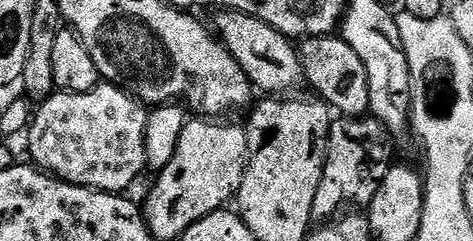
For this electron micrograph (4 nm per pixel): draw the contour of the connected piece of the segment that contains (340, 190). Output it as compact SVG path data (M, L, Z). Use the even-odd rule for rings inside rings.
M339 116L330 127L320 187L316 187L316 199L312 199L313 220L325 223L339 216L347 207L369 206L376 191L380 191L380 183L384 183L384 175L388 175L390 166L395 164L393 144L390 132L373 116Z

